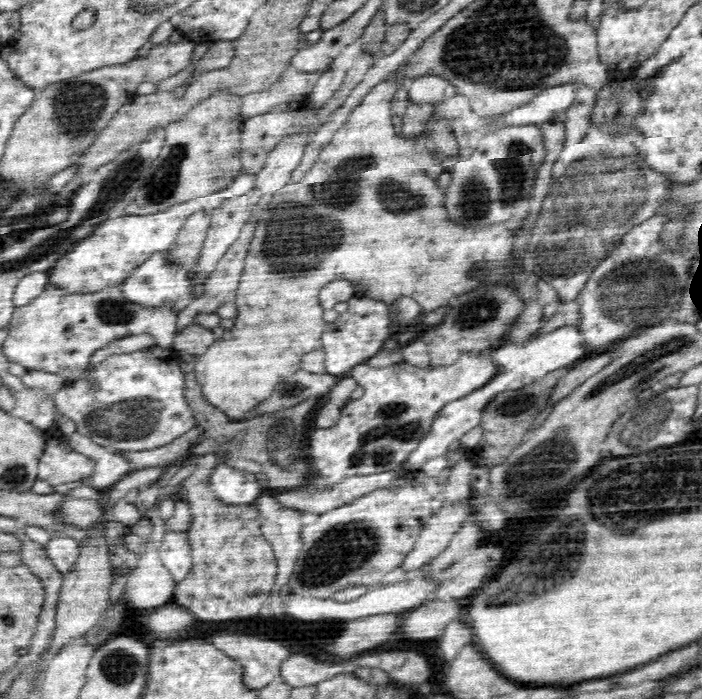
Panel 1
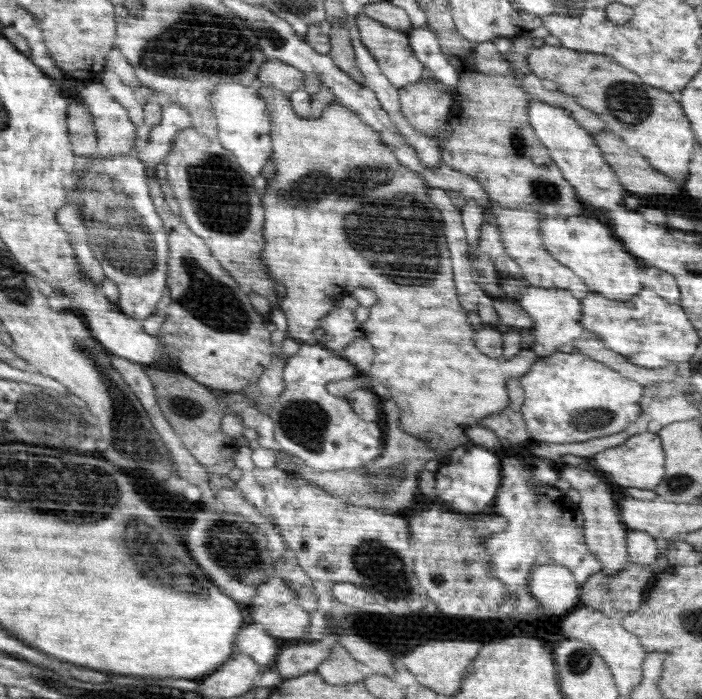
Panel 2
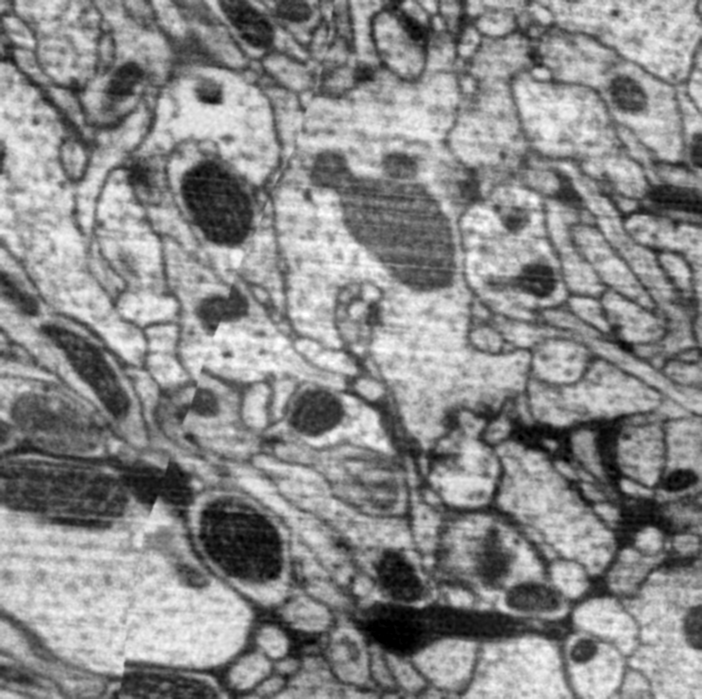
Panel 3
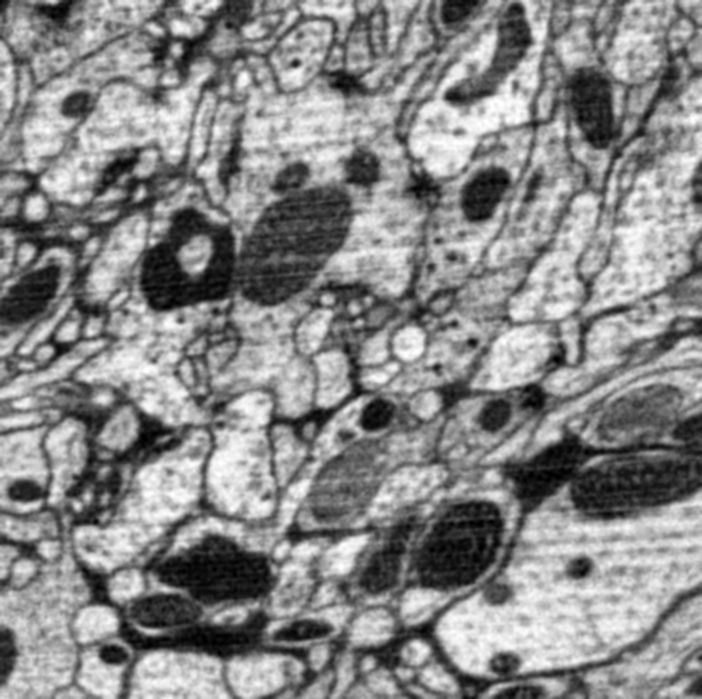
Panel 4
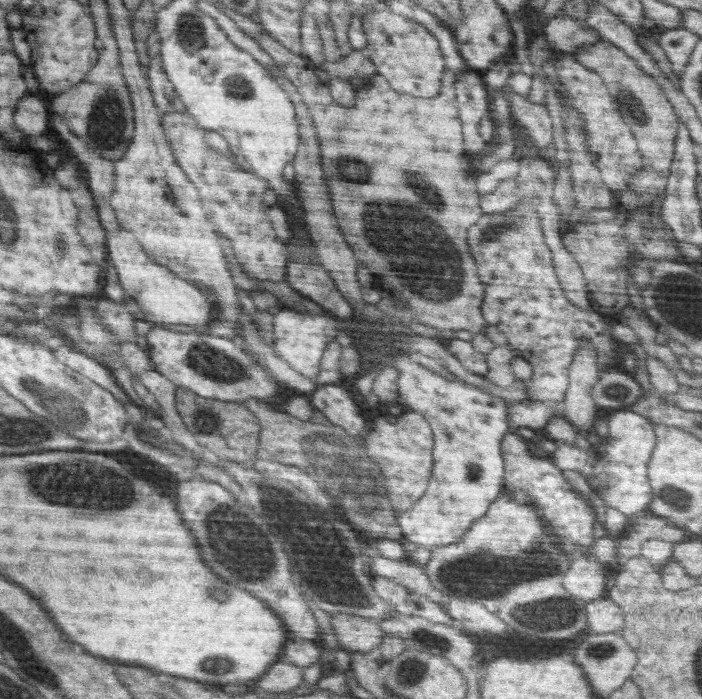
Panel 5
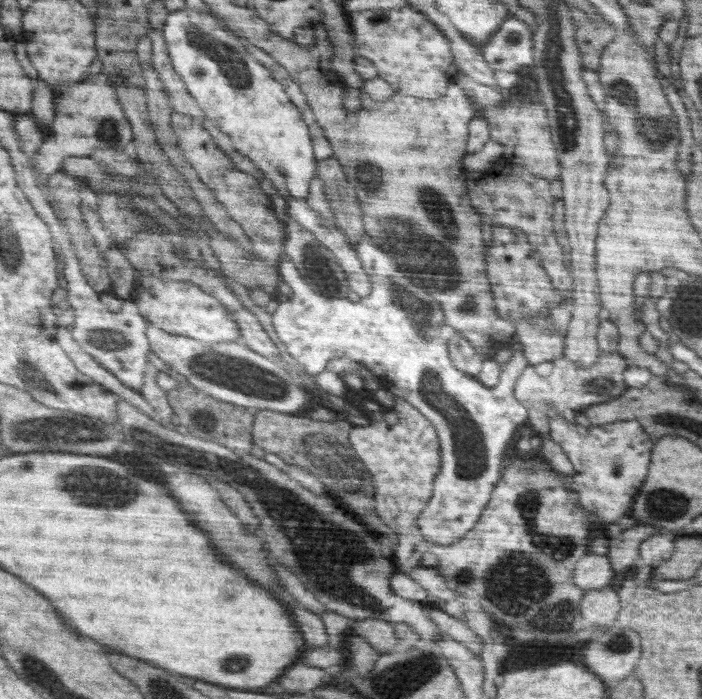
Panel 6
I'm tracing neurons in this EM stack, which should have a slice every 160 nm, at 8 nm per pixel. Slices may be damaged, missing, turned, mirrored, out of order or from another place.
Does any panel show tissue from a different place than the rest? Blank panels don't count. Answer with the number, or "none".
none

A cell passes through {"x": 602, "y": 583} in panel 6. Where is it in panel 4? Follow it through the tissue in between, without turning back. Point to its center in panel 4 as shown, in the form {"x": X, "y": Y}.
{"x": 126, "y": 584}

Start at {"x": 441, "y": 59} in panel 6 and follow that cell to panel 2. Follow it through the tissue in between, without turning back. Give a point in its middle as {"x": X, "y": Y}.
{"x": 394, "y": 55}

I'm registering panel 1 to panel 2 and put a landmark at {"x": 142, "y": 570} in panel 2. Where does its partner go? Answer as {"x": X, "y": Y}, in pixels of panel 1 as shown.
{"x": 551, "y": 571}

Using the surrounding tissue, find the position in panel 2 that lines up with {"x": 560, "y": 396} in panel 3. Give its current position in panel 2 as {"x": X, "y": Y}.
{"x": 558, "y": 404}

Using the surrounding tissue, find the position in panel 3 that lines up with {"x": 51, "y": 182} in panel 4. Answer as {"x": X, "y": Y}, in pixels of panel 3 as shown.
{"x": 652, "y": 174}

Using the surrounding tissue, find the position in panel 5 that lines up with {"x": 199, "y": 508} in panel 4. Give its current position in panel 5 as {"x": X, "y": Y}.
{"x": 502, "y": 508}

